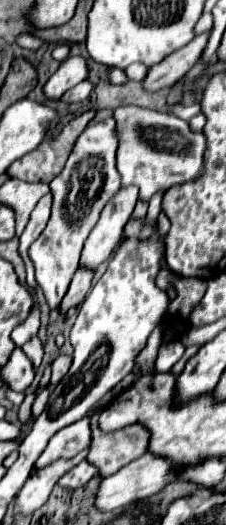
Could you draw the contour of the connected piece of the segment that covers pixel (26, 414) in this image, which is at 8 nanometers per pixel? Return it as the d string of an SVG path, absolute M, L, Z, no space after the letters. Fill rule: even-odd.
M32 393L29 395L26 395L25 399L23 400L22 404L20 405L19 411L18 411L18 418L20 422L23 424L25 422L32 423L34 422L34 418L31 415L31 406L36 398L36 394Z

